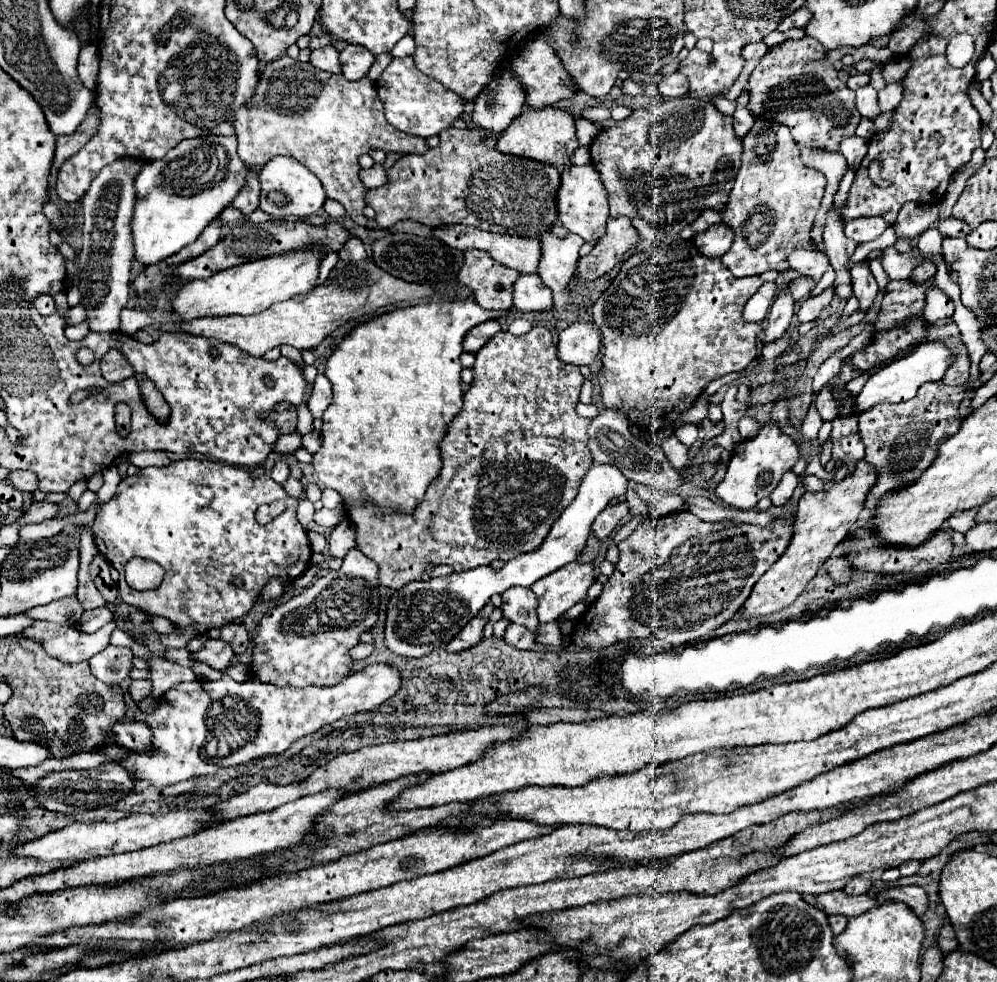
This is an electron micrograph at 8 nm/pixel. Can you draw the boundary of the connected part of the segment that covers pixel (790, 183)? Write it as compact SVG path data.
M757 120L743 140L743 166L737 172L723 224L735 232L729 252L721 258L733 276L759 276L767 270L789 268L785 258L793 250L813 250L811 226L825 190L825 176L809 170L799 158L799 146L791 140L787 126Z

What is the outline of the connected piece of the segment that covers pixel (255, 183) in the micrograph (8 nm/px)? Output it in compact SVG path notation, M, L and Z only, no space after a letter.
M255 168L249 170L247 186L233 200L233 208L237 208L245 218L259 208L259 180L257 180L257 170Z

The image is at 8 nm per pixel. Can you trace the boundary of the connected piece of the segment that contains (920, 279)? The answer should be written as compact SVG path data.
M926 259L911 272L909 280L911 280L913 284L923 284L923 282L931 280L935 274L937 274L937 264L931 259Z

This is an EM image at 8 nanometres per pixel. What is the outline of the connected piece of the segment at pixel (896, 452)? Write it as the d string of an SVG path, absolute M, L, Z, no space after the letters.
M981 378L963 386L947 386L941 380L930 381L922 384L917 396L909 402L877 404L859 414L859 434L867 448L865 460L873 464L879 474L877 486L873 486L873 490L869 492L865 504L867 510L873 512L885 492L909 486L915 478L921 476L921 472L925 472L933 464L939 444L957 434L961 428L963 420L959 414L959 406L965 398L965 390L977 390L981 384Z

